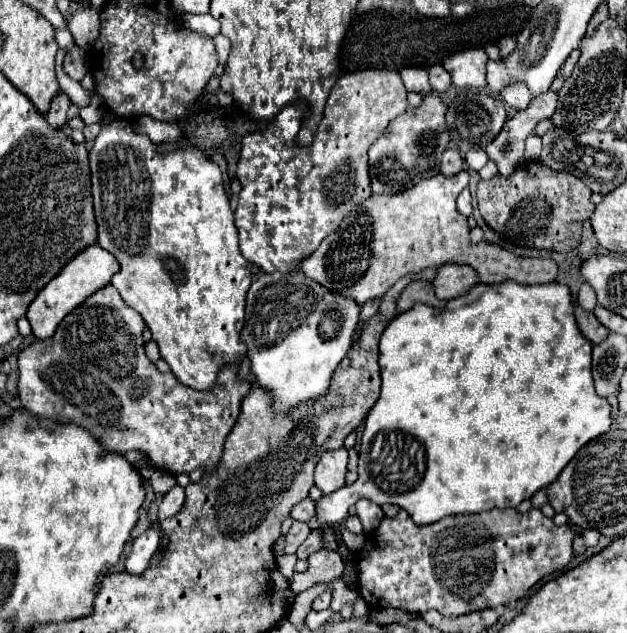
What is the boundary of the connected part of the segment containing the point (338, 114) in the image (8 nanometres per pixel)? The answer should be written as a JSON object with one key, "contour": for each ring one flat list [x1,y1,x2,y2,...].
{"contour":[[367,69,367,71,359,71,359,73,349,73,349,75,343,75,335,87,331,89,329,93,329,99,325,103,325,113,323,113,323,119,321,119,321,125,317,127,317,133,315,133,315,139,309,147,297,147,293,141,297,137,297,131,301,129,301,119,307,111,307,107,303,103,297,103,297,105,291,105,291,107,283,107,281,113,271,119,271,123,257,123,259,129,255,131,249,131,247,135,243,135,241,139,241,157,239,157,239,163,237,163,237,179,241,181,241,195,239,195,239,205,237,205,237,213,235,213,235,225,237,225,237,231,239,231,239,243,241,243,241,253,245,259,249,259,251,263,259,265,263,271,267,273,275,273,275,271,293,271,293,269,299,269,299,261,313,253,313,249,317,249,317,245,333,231,337,229,341,217,345,217,345,213,351,209,351,205,359,205,359,201,365,201,369,195,371,195,371,187,369,187,369,167,367,167,367,161,365,161,365,153,369,149,369,145,387,129,387,125,397,117,401,115,403,111,407,109,407,89,399,77,399,73,395,69]]}

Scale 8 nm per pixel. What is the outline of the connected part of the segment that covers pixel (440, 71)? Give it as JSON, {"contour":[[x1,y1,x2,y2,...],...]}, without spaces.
{"contour":[[433,65,433,67,429,67,429,83,431,83,433,91,443,93,451,87,451,75,441,65]]}

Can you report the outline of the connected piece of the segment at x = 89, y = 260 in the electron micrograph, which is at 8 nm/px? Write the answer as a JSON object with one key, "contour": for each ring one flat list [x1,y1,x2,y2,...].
{"contour":[[93,243,87,249,83,249,81,253,77,253,77,257,73,257,73,261,69,261,69,265,65,265,65,269,61,269,61,273,57,273,57,277,53,277,53,281,49,281,49,285,45,285,45,289,41,289,41,293,29,305,27,319,33,327,33,335,41,337,41,339,51,337,55,333,57,325,61,323,61,319,69,311,73,311,79,303,83,303,89,295,93,295,95,291,105,287,117,271,119,271,117,259,111,253,107,253,105,249,101,249,97,243]]}

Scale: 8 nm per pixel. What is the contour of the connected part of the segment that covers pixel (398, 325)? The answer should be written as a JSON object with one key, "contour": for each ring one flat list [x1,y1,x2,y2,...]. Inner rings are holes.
{"contour":[[515,281,497,283,497,285,475,285,465,297,451,299,445,309,437,311,431,305,417,303,409,311,393,317,385,327,379,339,379,365,381,365,381,397,369,411,365,419,365,431,361,439,361,457,359,457,359,481,353,485,345,485,329,495,323,495,315,503,315,517,307,521,309,529,323,529,331,523,339,523,347,517,351,505,355,505,361,497,383,505,395,503,405,509,417,525,429,525,439,521,445,515,459,513,483,513,491,509,509,509,517,507,521,501,531,499,533,493,547,487,553,479,559,477,561,469,573,459,573,455,587,445,591,439,609,431,611,405,607,399,595,393,593,375,591,375,591,341,581,335,575,317,573,317,573,301,567,285,561,283,545,283,545,285,517,285]]}

